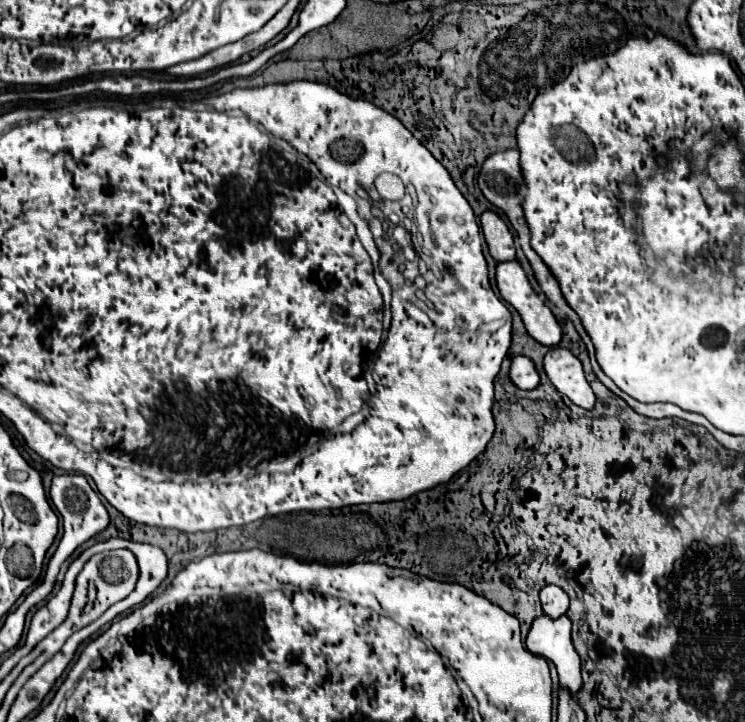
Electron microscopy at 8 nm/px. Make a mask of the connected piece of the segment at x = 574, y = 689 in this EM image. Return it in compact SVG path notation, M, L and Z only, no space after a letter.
M543 614L537 618L527 634L527 650L551 660L557 666L561 688L577 696L583 688L581 660L571 642L571 620L567 616L549 620Z

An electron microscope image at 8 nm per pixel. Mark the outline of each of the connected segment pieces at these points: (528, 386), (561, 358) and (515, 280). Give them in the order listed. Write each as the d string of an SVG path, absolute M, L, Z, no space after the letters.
M513 356L509 368L509 380L519 390L533 390L539 384L539 372L535 370L533 362L525 356Z
M553 348L545 354L543 374L549 378L551 386L573 404L585 410L595 406L595 394L585 380L581 362L567 348Z
M517 260L497 264L497 274L495 274L495 278L497 278L497 288L499 288L501 298L519 312L519 316L521 316L521 320L523 320L523 324L525 324L527 334L529 334L533 340L537 340L539 344L543 344L543 346L549 346L549 348L557 346L559 340L561 340L561 326L559 326L559 322L555 320L555 316L551 314L551 310L545 306L545 302L533 292L533 288L531 288L531 284L529 284L529 280L527 280L521 264L519 264Z

